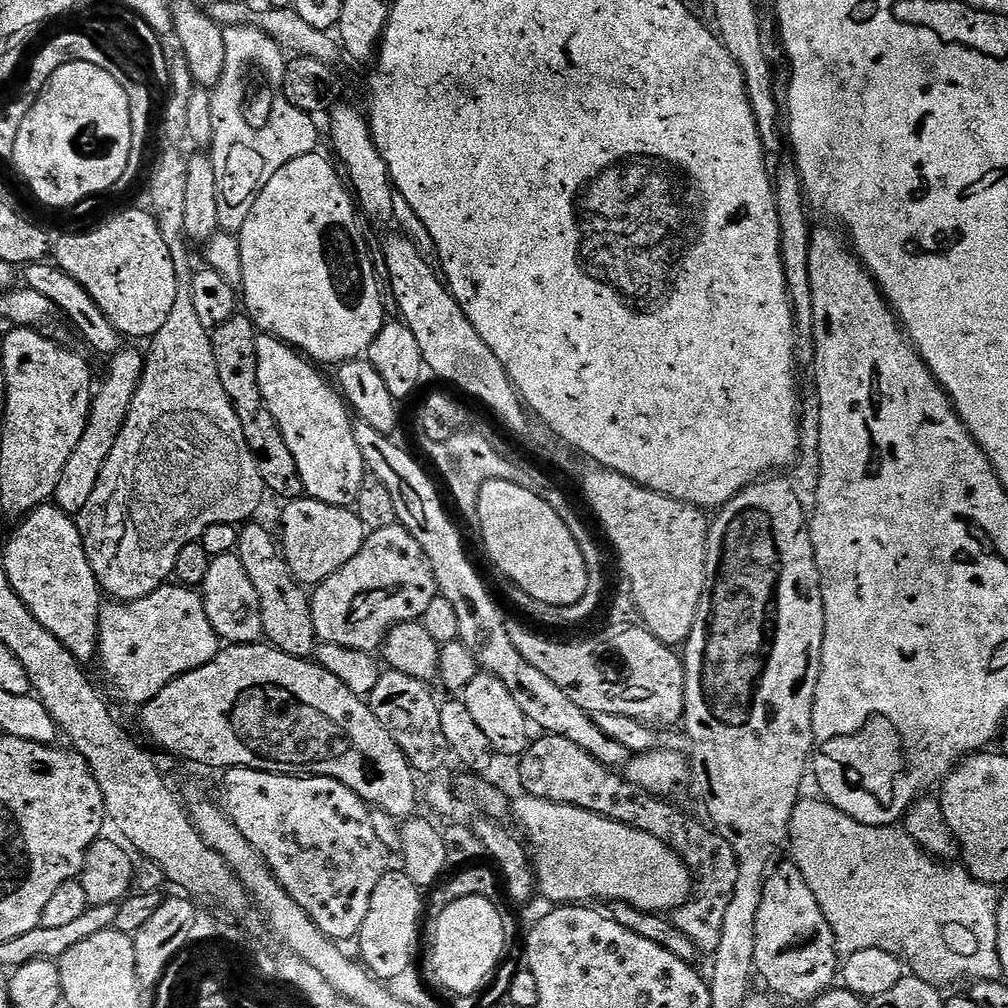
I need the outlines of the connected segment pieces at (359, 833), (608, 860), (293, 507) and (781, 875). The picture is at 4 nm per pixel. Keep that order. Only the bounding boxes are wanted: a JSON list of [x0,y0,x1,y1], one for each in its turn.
[[223,768,390,942],[514,794,692,914],[278,498,366,586],[754,862,842,1002]]

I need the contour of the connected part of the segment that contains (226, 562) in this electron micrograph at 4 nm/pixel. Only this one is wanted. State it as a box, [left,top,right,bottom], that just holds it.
[202,552,264,645]

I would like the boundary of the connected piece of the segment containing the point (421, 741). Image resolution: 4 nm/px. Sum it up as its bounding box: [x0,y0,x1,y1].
[366,670,450,774]

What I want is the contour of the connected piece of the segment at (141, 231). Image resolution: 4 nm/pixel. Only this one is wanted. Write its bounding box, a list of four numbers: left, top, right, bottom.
[55,208,178,338]

